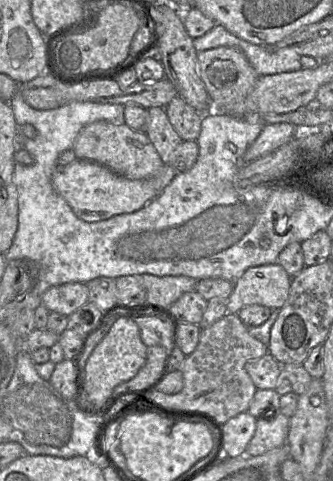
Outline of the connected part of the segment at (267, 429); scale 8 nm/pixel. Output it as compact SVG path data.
M275 412L268 419L256 418L256 429L245 449L246 456L259 456L286 444L289 418Z

